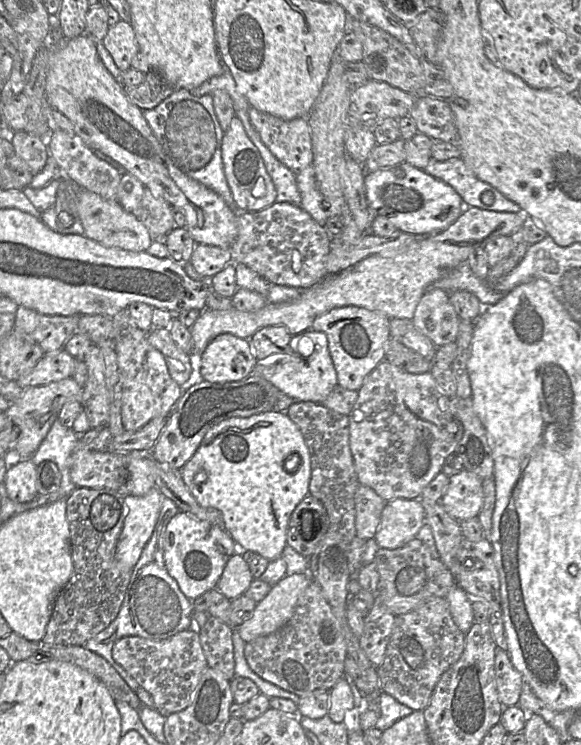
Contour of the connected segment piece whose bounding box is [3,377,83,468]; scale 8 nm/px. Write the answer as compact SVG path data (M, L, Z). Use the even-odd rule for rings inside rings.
M73 377L51 382L43 386L33 386L24 389L23 395L15 402L10 402L6 410L6 426L17 426L20 436L12 450L3 456L7 467L11 467L20 461L31 459L47 436L54 421L58 419L62 407L72 400L80 398L83 388Z

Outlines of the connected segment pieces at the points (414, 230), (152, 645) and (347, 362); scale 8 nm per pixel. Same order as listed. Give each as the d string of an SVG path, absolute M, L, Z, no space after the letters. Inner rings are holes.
M405 162L373 172L366 171L365 195L372 215L385 216L398 230L410 234L442 232L465 209L462 198L453 187Z
M184 630L164 640L127 636L118 640L112 650L120 664L152 696L155 709L163 716L188 708L194 701L203 672L208 668L199 633Z
M357 306L335 308L315 318L311 329L327 336L339 386L358 391L366 377L385 360L391 337L389 322L390 319L385 314Z

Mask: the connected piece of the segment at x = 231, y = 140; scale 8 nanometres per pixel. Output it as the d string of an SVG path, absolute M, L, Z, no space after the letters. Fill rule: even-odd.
M236 115L224 132L221 157L225 177L235 201L236 211L257 212L276 202L277 192L264 161L258 149L248 137L241 120Z

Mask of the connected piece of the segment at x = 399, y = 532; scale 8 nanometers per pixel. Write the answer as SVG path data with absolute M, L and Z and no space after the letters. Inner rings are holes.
M393 499L386 503L375 535L380 549L397 549L412 539L425 524L425 508L420 499Z

